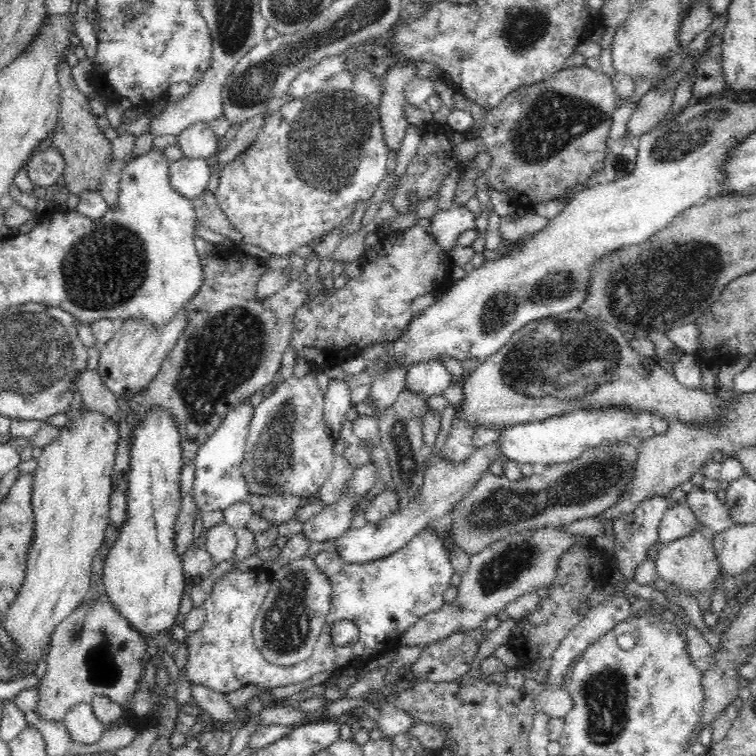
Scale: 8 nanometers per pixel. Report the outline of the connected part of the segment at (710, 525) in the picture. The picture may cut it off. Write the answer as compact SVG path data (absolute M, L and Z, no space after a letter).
M711 485L692 489L687 493L686 505L693 510L699 522L714 533L724 532L736 525Z

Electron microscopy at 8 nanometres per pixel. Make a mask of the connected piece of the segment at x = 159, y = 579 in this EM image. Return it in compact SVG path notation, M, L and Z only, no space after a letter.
M152 408L148 414L144 416L142 422L138 422L138 425L131 430L130 444L130 466L127 472L126 481L128 482L128 488L126 490L126 503L128 503L128 518L124 522L124 526L120 526L118 530L118 538L114 542L114 546L109 550L108 556L105 558L103 566L103 583L107 592L107 598L116 607L116 610L124 616L124 618L144 637L154 638L156 634L160 632L168 632L176 624L176 616L178 616L178 608L182 604L182 596L184 594L184 576L183 562L180 556L177 555L174 541L173 541L173 526L175 525L176 514L181 508L180 486L181 486L181 470L182 464L182 447L180 444L180 433L177 424L174 422L172 415L163 408Z

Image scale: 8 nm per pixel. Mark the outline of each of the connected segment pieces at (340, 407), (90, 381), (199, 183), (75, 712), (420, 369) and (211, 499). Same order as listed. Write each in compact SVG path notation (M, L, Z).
M329 379L325 393L324 420L332 440L340 440L340 430L348 410L353 406L348 384L340 379Z
M84 369L77 378L77 392L81 394L83 405L91 411L100 411L119 424L116 395L104 385L97 369Z
M182 157L169 164L169 181L172 189L193 202L207 190L212 170L212 160Z
M90 703L80 704L68 710L63 722L72 740L84 745L100 742L105 730L103 723L94 715Z
M426 360L418 362L408 370L405 378L405 388L424 396L442 395L442 392L452 384L453 378L442 361Z
M246 404L230 410L224 420L216 428L216 432L198 449L195 458L196 477L191 488L193 501L201 513L226 510L232 504L245 501L251 494L244 479L241 464L247 445L250 421L254 414L254 407Z

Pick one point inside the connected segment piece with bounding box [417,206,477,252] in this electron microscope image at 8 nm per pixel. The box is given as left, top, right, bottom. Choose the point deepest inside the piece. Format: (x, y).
(446, 227)

